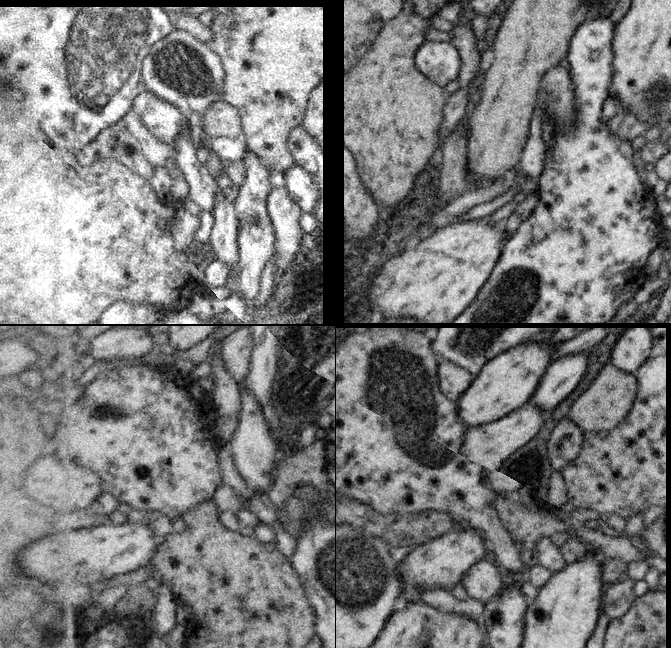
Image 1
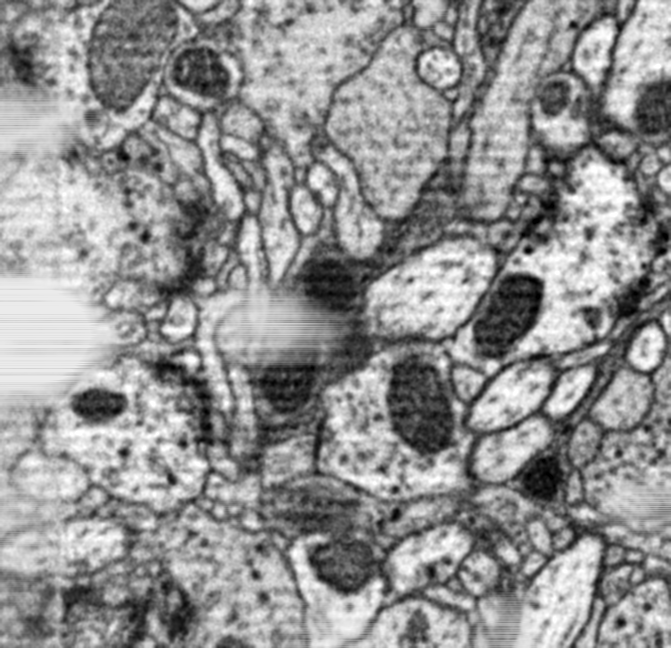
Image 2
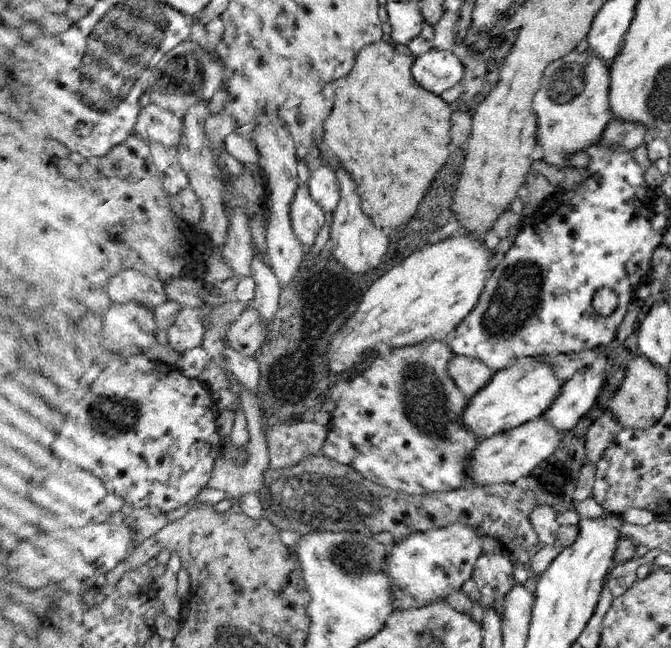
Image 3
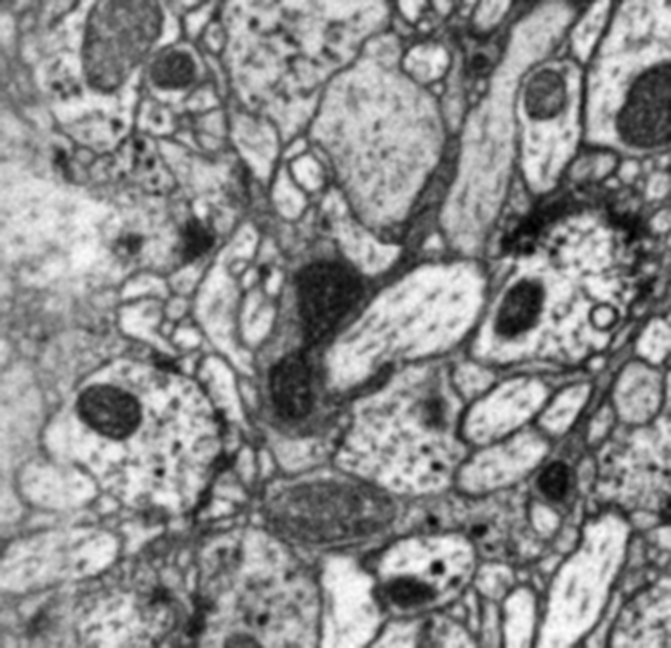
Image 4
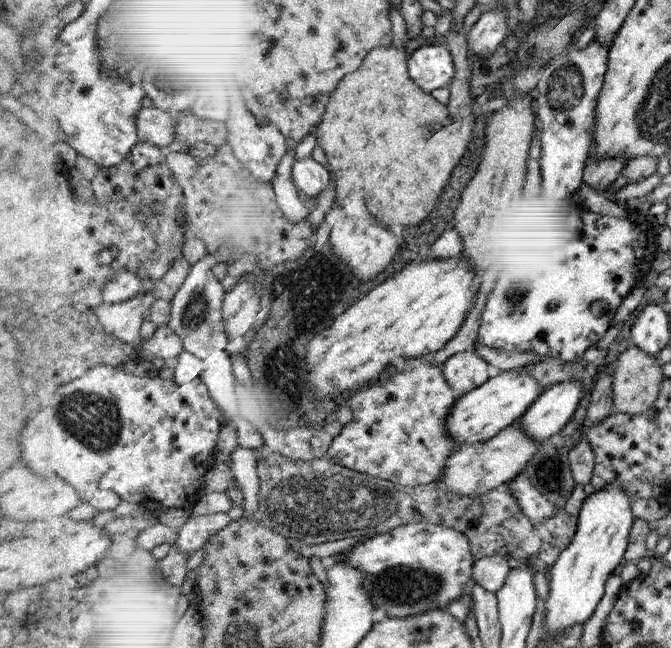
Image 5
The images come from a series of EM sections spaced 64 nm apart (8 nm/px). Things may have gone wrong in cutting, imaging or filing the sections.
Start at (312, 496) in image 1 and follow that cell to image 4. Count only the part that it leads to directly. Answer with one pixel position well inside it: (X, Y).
(351, 615)

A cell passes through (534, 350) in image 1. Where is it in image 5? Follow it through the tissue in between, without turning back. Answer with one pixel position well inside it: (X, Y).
(480, 416)

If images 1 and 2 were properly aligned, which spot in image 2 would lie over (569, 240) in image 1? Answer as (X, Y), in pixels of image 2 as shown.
(573, 249)

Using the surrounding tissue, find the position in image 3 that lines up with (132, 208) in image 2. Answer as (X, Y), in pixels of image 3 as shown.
(132, 203)

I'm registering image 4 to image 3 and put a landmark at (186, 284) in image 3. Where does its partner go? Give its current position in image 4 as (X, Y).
(192, 278)

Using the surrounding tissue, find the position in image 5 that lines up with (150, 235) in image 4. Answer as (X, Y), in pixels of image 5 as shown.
(131, 241)

